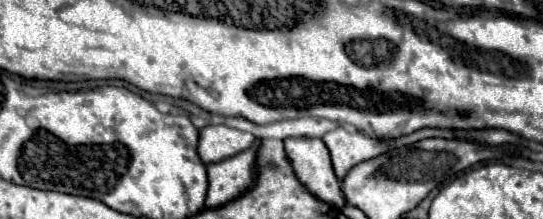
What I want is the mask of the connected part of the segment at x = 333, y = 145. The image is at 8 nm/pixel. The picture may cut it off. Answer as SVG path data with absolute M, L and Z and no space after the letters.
M337 127L337 129L329 131L329 133L325 133L323 141L325 141L325 145L327 145L329 153L331 153L335 175L337 175L339 183L343 183L343 177L347 175L347 171L351 167L355 167L357 163L379 157L379 155L395 149L395 147L413 145L415 141L421 141L421 139L427 139L427 137L435 137L435 129L419 129L419 131L411 133L411 135L385 141L385 139L369 137L369 135L361 133L361 131L349 133L343 127Z

